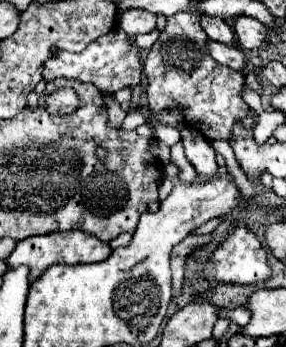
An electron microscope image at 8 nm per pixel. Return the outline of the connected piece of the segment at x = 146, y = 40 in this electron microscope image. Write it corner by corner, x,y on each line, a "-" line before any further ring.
155,28
150,33
137,35
136,38
134,38
134,43
136,40
136,44
139,48
148,50
153,46
153,43
155,43
155,41
158,39
159,33
159,30

